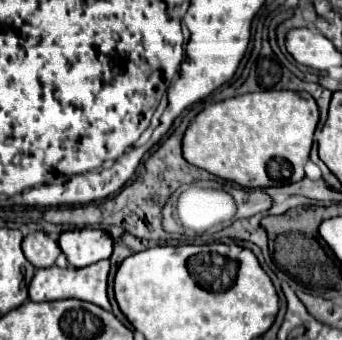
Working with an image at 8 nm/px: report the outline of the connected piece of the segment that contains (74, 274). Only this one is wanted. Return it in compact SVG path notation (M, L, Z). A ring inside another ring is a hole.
M101 261L101 263L93 263L89 267L83 269L61 269L57 265L47 267L47 269L37 269L35 277L29 285L29 299L31 301L57 301L57 299L81 299L81 301L89 301L95 303L103 309L111 309L109 297L107 297L107 277L109 277L109 269L111 263L109 261Z

